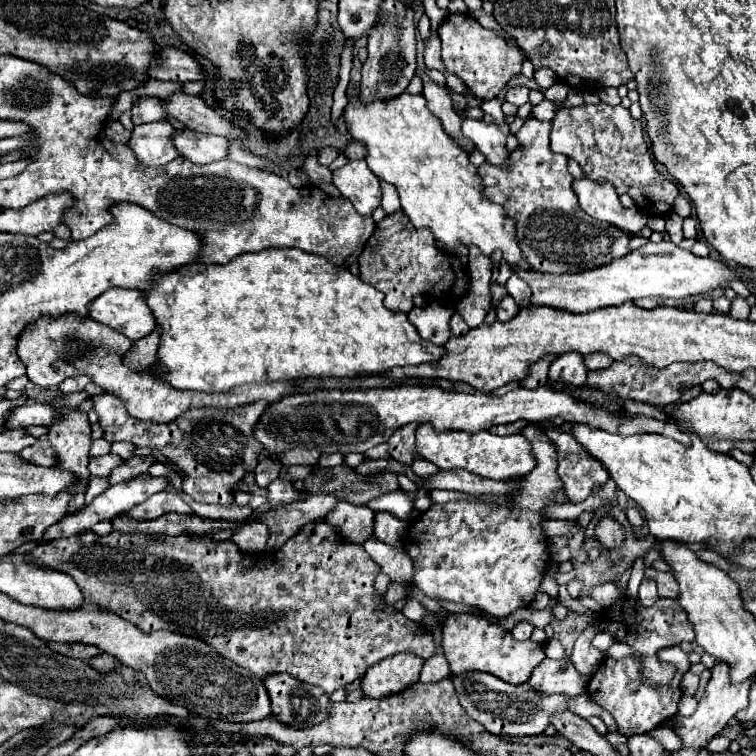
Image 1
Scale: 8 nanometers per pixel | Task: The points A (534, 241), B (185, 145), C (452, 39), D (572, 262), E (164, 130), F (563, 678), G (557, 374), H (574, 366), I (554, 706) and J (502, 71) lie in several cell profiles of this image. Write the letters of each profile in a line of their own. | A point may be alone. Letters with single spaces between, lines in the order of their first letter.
A D
B
C J
E
F
G H
I

